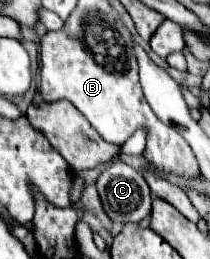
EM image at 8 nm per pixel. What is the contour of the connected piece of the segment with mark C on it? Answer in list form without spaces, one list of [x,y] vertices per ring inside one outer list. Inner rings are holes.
[[[123,161],[111,163],[97,181],[107,215],[119,223],[137,223],[151,213],[151,191],[143,175]]]

